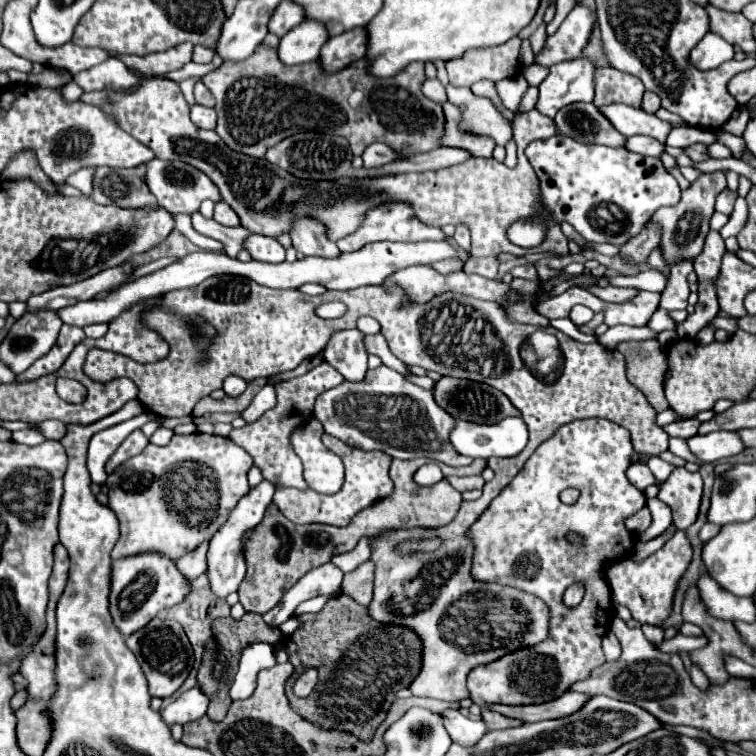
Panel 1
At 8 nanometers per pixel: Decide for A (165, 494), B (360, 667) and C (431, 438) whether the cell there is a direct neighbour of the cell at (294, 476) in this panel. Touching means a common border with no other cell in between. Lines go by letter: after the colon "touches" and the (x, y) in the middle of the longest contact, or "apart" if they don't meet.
A: touches (242, 448)
B: apart
C: touches (321, 393)

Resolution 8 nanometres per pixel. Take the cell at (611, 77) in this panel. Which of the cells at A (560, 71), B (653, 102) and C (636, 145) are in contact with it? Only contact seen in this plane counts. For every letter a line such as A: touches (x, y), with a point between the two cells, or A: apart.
A: touches (594, 85)
B: touches (641, 99)
C: apart

